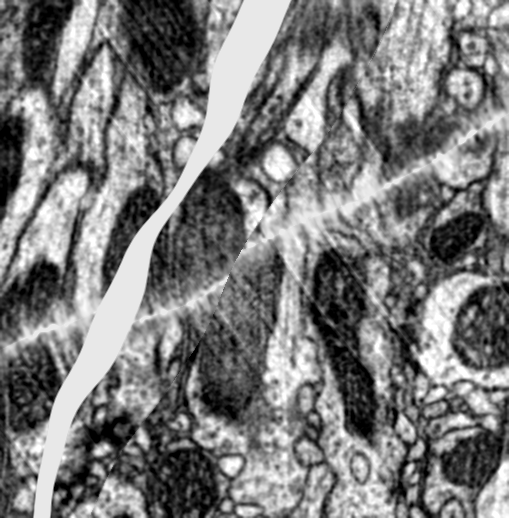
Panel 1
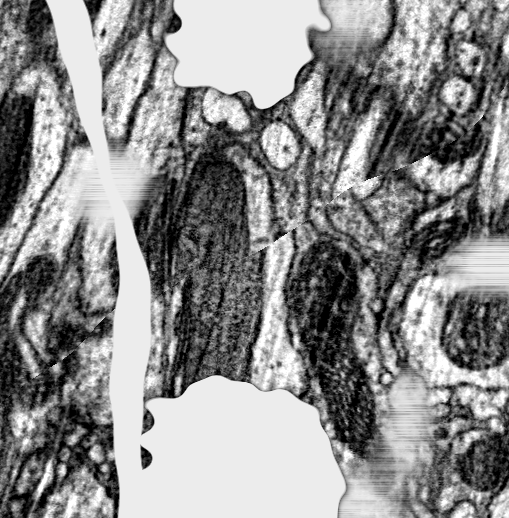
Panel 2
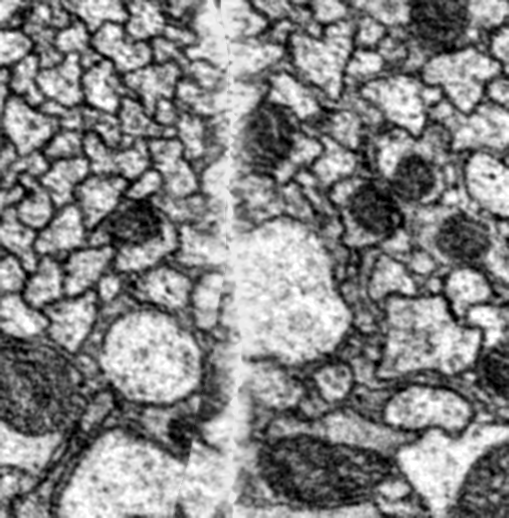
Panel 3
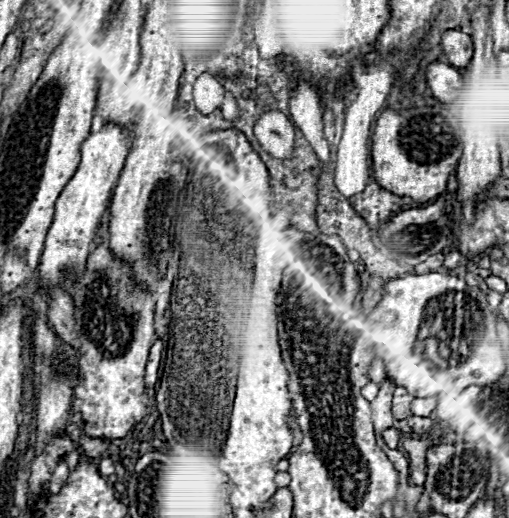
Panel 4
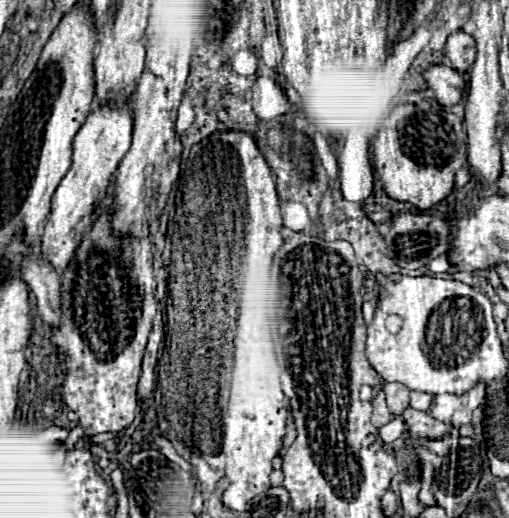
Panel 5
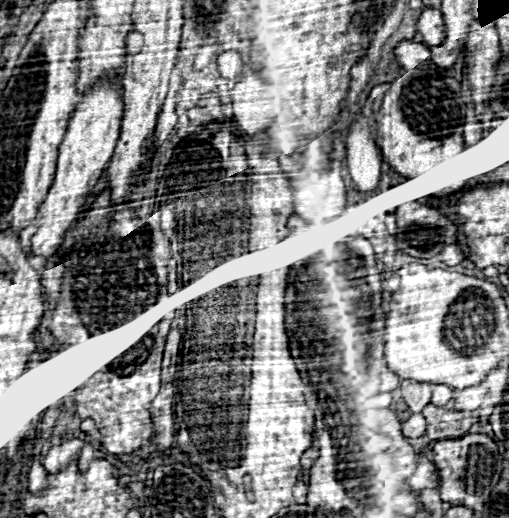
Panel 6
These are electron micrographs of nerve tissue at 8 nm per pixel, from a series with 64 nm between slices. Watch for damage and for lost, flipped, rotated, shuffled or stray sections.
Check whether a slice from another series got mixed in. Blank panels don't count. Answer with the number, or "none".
3

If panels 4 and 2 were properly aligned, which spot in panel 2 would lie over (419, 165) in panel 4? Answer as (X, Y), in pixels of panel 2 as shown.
(441, 163)

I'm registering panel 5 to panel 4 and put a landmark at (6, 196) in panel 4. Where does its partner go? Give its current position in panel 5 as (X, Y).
(1, 191)

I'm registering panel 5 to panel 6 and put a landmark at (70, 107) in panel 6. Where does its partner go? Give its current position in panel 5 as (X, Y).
(87, 102)

